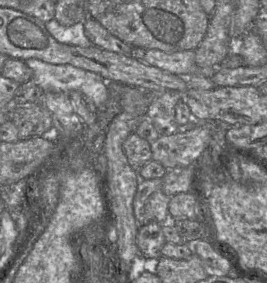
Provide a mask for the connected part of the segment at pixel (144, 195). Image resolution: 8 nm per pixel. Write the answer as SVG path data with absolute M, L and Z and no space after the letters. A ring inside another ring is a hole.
M162 179L139 180L133 199L133 212L138 228L151 221L170 221L170 197L162 191Z

